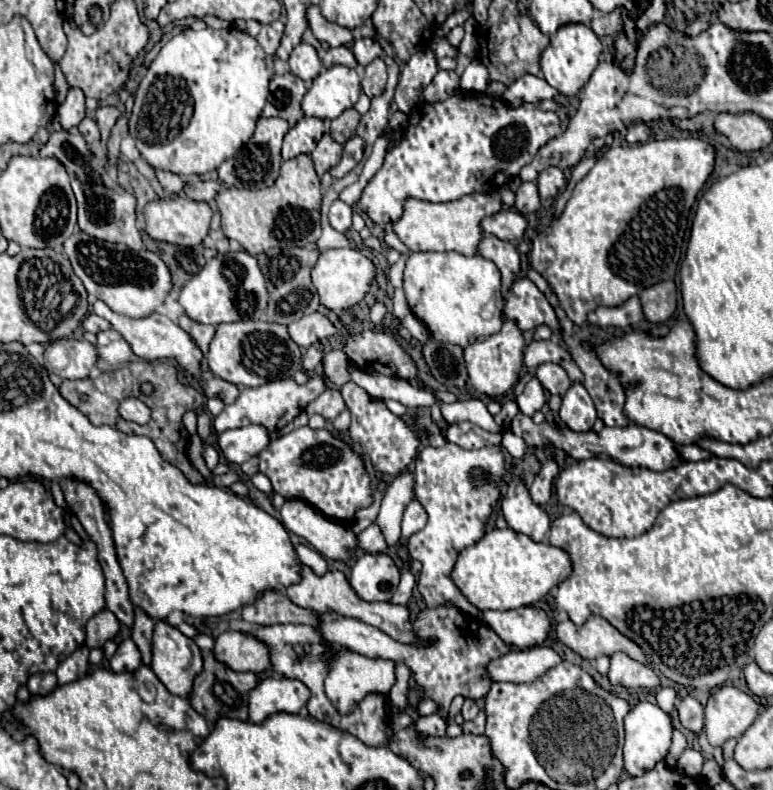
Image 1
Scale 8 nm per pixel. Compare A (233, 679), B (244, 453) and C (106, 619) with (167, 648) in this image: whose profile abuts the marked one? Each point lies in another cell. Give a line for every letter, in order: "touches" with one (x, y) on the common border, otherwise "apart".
A: touches (196, 675)
B: apart
C: apart

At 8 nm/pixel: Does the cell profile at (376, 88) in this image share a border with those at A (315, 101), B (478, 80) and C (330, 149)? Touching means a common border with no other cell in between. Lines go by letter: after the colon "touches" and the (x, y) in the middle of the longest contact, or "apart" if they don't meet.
A: touches (360, 83)
B: apart
C: apart

